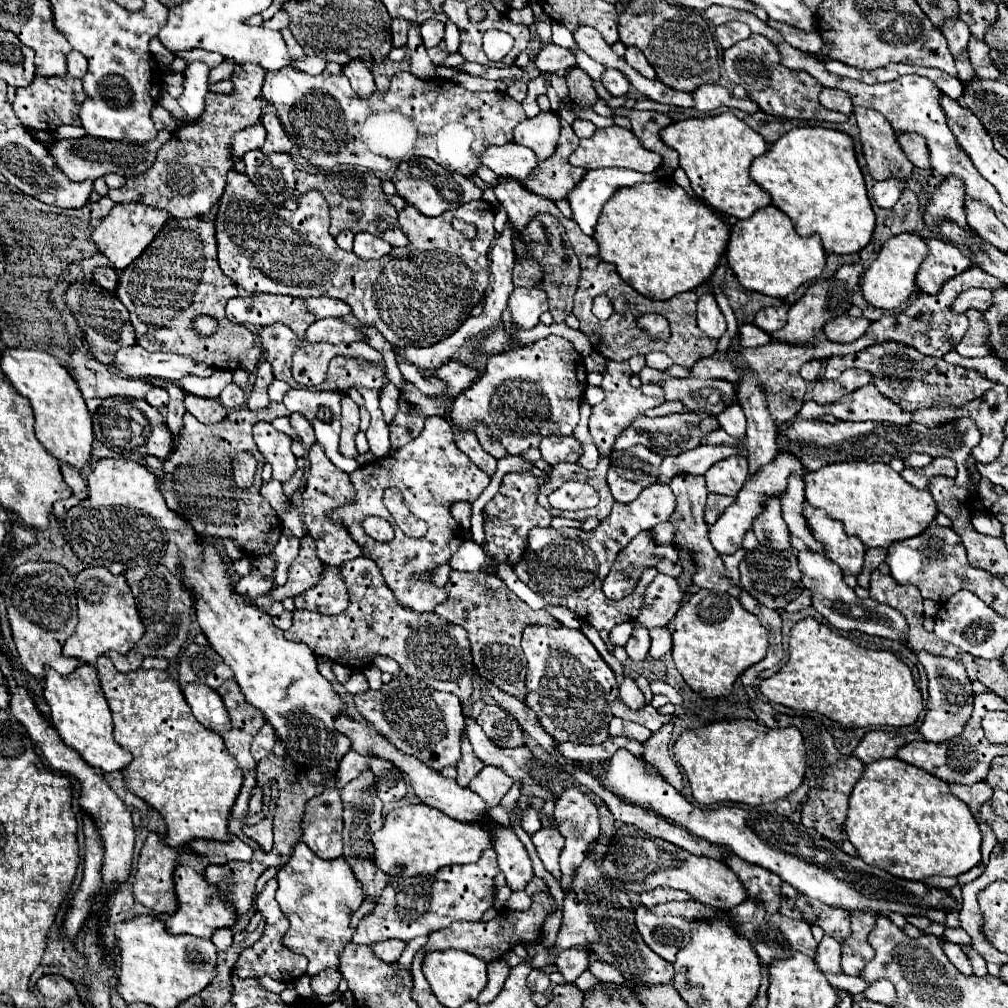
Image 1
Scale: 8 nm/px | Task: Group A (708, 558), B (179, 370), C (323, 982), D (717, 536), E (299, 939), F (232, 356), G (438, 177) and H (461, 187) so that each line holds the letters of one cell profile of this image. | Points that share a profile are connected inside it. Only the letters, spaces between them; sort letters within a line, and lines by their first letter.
A
B
C
D
E
F
G H

